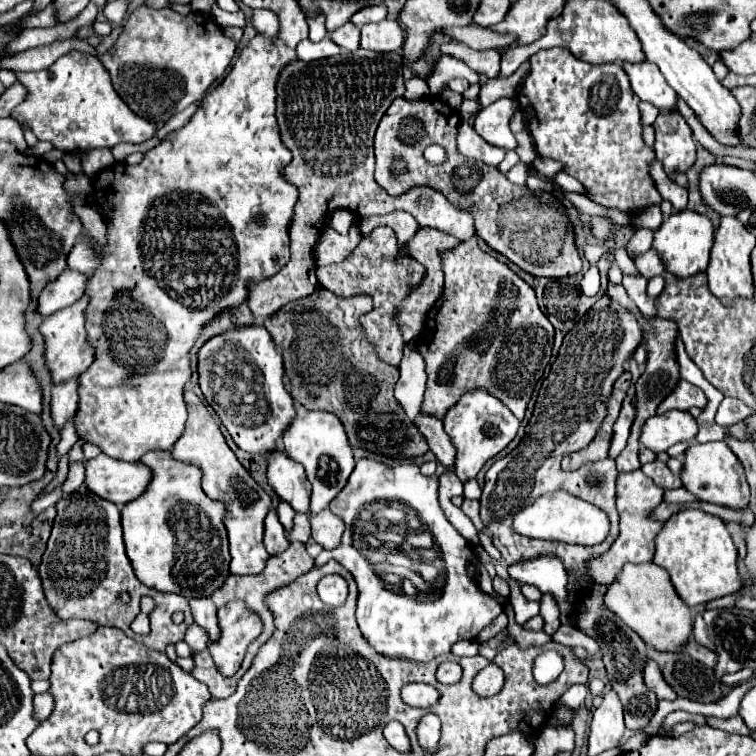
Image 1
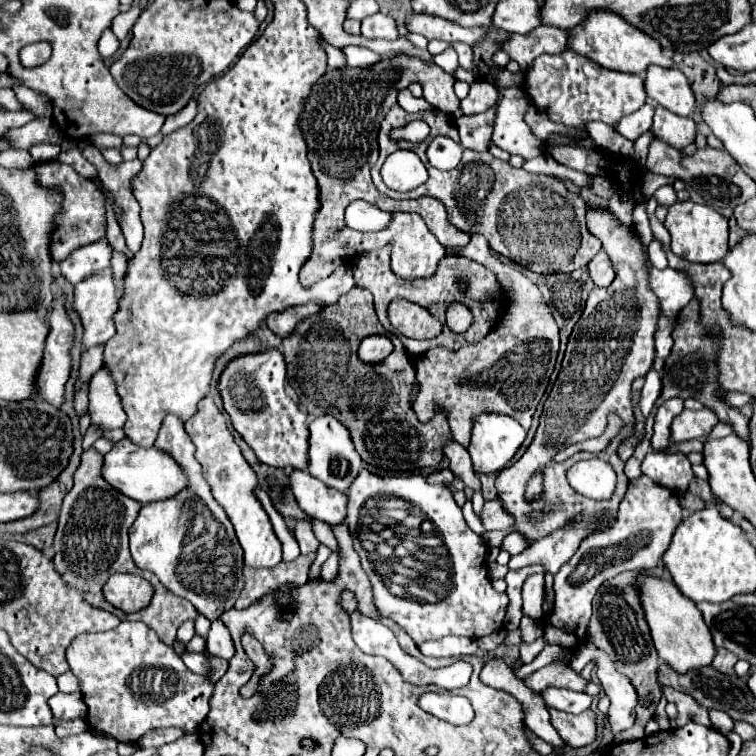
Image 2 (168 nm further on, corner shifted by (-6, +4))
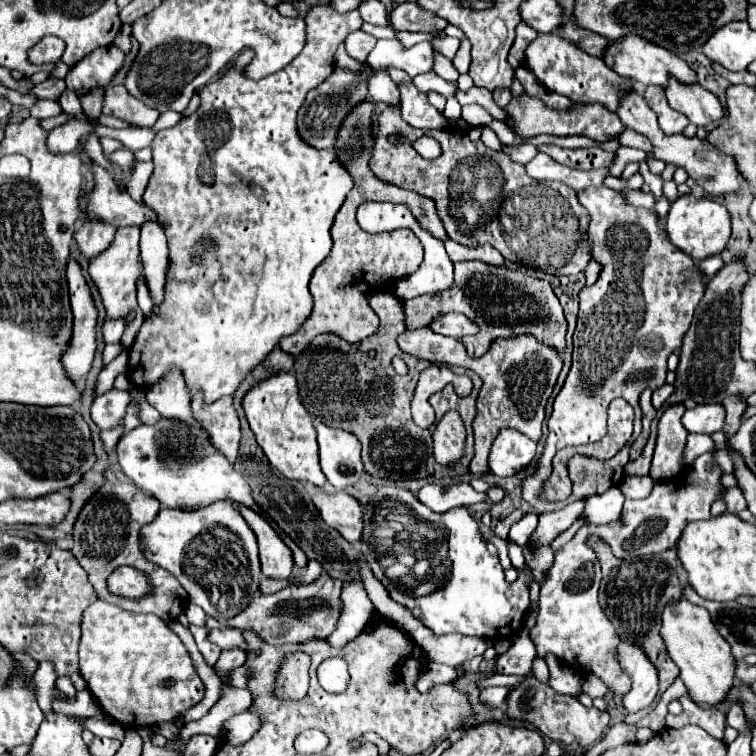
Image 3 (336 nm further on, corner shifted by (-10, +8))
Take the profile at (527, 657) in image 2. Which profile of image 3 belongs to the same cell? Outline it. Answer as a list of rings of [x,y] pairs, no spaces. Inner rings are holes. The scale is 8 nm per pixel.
[[[535,657],[535,661],[533,661],[533,673],[535,673],[535,677],[537,677],[541,683],[547,683],[547,681],[549,681],[547,663],[545,663],[545,661],[539,661],[539,657]]]

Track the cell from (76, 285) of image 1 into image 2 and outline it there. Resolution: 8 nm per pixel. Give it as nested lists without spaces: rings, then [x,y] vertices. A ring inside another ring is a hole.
[[[99,239],[97,243],[75,249],[75,253],[71,253],[65,261],[61,261],[59,267],[61,267],[63,277],[71,285],[77,285],[79,281],[87,279],[89,275],[107,269],[109,259],[111,259],[111,247],[109,247],[107,239]]]

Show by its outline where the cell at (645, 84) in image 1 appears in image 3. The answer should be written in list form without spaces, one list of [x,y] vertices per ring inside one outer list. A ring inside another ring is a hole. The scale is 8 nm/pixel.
[[[671,81],[667,87],[667,99],[669,105],[683,113],[689,123],[695,127],[707,127],[713,121],[719,121],[723,117],[723,107],[719,99],[703,89],[699,83],[695,85],[677,85],[679,81]]]

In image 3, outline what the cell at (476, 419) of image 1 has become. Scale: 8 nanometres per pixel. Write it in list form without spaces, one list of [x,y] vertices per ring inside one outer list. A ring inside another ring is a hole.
[[[505,429],[495,439],[489,453],[489,467],[499,477],[511,477],[527,469],[537,455],[537,443],[515,429]]]

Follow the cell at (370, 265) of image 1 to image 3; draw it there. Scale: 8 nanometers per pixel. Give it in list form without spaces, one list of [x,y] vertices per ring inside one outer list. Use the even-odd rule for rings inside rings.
[[[483,261],[455,263],[455,283],[447,291],[437,295],[421,295],[421,297],[403,301],[403,305],[405,305],[407,329],[429,327],[433,319],[449,311],[465,313],[481,329],[475,335],[475,345],[471,345],[473,337],[461,339],[471,357],[483,357],[495,339],[517,337],[517,335],[533,335],[537,341],[555,349],[559,355],[563,355],[565,351],[567,321],[549,281],[531,277],[519,269],[513,271],[505,265],[495,267]]]

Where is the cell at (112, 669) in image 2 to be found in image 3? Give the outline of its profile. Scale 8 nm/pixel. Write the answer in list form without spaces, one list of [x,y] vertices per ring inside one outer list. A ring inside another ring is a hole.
[[[103,599],[89,605],[81,617],[79,673],[103,713],[127,729],[179,719],[205,695],[187,647],[163,619],[151,613],[129,613]]]

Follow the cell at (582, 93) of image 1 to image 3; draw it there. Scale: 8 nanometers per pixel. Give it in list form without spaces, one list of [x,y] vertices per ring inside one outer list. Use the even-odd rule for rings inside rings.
[[[539,33],[525,49],[523,67],[529,69],[539,79],[539,83],[545,85],[549,91],[565,95],[577,103],[603,103],[609,111],[615,111],[619,105],[619,97],[623,95],[623,89],[619,87],[633,85],[631,81],[619,77],[613,69],[609,69],[603,59],[587,55],[575,43],[559,37],[557,33]]]

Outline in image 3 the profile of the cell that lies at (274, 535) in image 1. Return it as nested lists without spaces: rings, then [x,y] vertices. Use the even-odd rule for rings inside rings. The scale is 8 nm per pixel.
[[[159,417],[155,425],[139,425],[137,429],[125,433],[117,443],[117,457],[123,473],[145,493],[151,493],[161,505],[171,509],[199,509],[207,507],[215,501],[231,501],[237,505],[251,507],[263,515],[278,532],[283,535],[281,539],[289,549],[293,551],[293,559],[297,567],[307,565],[305,553],[287,537],[277,524],[258,505],[255,505],[251,497],[251,487],[247,481],[233,469],[233,465],[215,449],[209,435],[201,425],[189,425],[179,419],[167,419]]]

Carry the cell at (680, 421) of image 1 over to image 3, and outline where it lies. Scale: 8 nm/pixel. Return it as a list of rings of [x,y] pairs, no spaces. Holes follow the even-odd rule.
[[[707,403],[707,405],[697,405],[695,409],[687,409],[683,415],[683,425],[689,433],[715,433],[723,427],[725,423],[725,409],[721,403]]]

